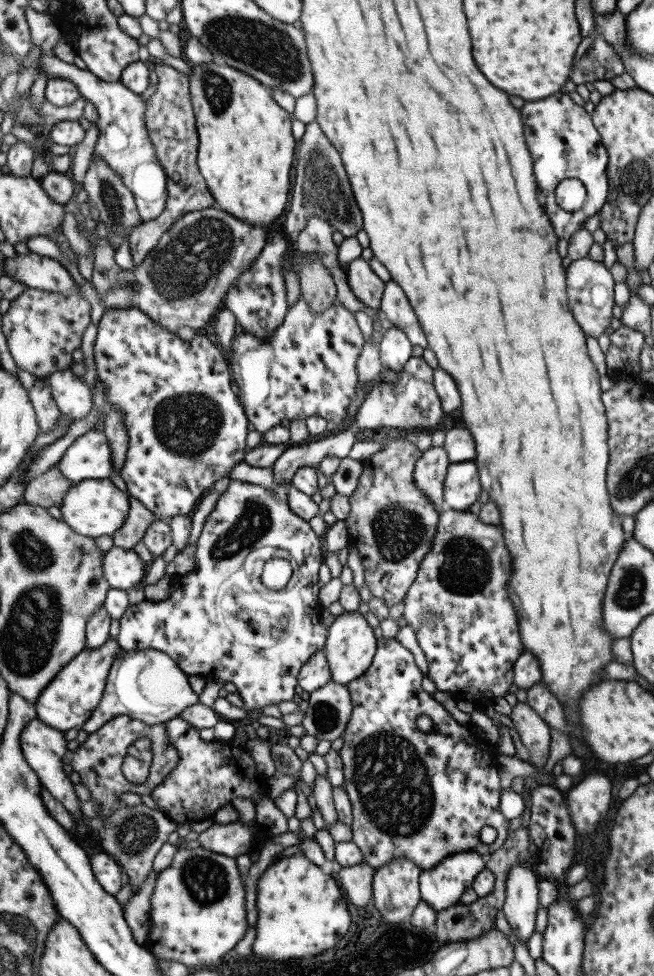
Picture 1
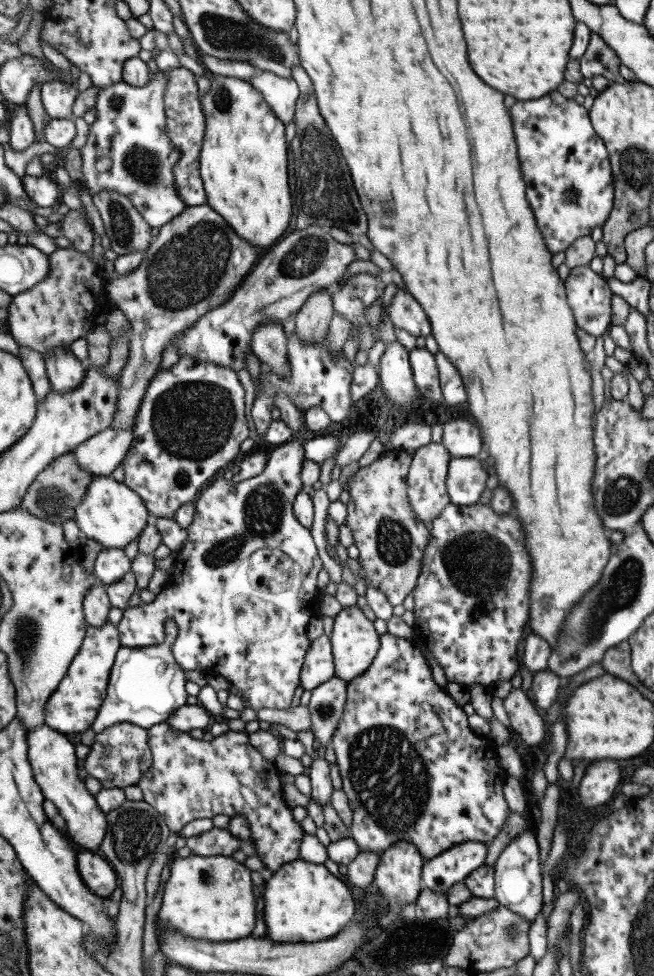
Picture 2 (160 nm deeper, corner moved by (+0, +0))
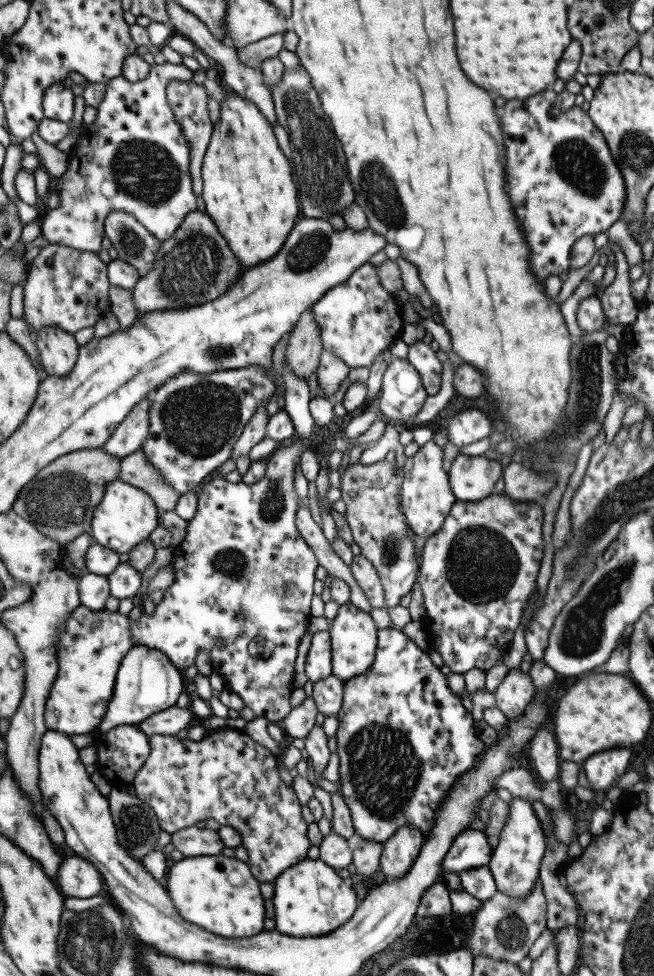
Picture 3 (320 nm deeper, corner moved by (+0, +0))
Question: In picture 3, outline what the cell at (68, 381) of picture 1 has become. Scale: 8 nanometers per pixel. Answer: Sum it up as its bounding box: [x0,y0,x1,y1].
[35,328,78,376]

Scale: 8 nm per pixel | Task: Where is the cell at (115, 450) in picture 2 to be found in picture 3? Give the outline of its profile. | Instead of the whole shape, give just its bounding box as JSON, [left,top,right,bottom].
[99,397,150,458]

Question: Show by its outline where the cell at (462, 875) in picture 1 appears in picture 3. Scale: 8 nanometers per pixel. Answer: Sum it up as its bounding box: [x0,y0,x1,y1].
[441,831,492,874]

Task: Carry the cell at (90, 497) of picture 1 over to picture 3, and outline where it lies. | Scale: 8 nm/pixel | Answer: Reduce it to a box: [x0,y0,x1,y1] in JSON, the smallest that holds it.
[89,479,159,554]

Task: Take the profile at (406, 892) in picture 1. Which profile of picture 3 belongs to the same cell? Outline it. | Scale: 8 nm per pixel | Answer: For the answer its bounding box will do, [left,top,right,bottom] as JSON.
[378,826,424,881]

